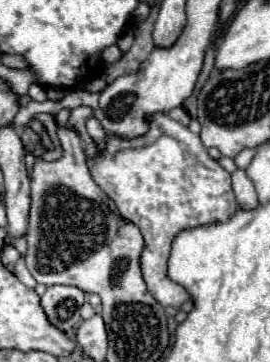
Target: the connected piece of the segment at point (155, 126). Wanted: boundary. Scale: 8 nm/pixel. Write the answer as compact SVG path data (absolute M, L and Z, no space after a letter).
M155 113L147 119L151 121L149 131L141 137L123 139L107 135L105 151L97 151L93 159L87 157L87 165L95 183L115 201L121 217L135 223L145 239L139 263L149 293L163 307L173 305L179 309L181 303L189 301L189 293L167 277L167 259L173 237L177 231L189 227L229 219L229 215L237 211L237 201L231 189L231 175L209 157L199 135L173 121L167 113Z

